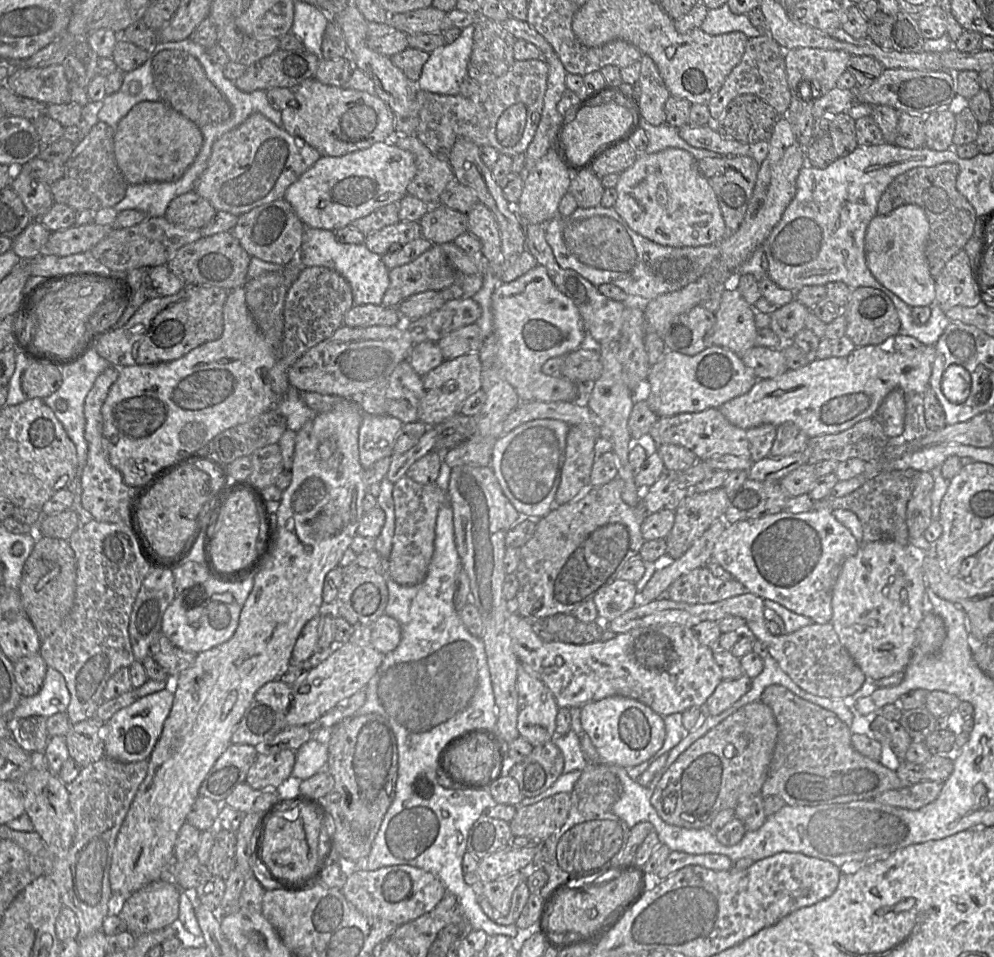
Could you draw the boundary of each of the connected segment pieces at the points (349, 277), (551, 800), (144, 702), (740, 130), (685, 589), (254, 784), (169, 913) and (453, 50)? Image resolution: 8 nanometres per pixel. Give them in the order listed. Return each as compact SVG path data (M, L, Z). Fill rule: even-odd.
M306 226L297 260L302 267L323 266L342 275L351 287L354 305L382 304L383 295L389 286L389 269L381 256L371 252L363 243L341 243L333 231Z
M558 793L529 806L516 806L517 812L509 822L513 837L533 837L545 840L561 829L571 808L570 794Z
M172 685L161 691L138 698L133 704L117 711L99 730L105 744L106 756L122 762L149 759L160 737L164 721L173 703Z
M741 94L730 101L714 127L725 137L754 144L769 141L779 113L755 94Z
M699 567L678 577L663 597L688 604L709 604L745 593L746 588L737 580L721 580L707 567Z
M293 750L259 751L245 782L255 790L276 790L291 775L295 758Z
M159 879L135 891L118 917L138 937L177 923L181 889L172 879Z
M474 25L463 28L454 42L430 52L416 82L419 90L441 95L459 94L461 81L469 76L467 68L473 47L474 29Z

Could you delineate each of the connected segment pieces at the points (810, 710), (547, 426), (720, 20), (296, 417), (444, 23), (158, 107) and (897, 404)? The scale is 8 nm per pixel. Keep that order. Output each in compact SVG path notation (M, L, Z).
M778 684L766 687L760 700L772 709L778 725L772 761L760 792L764 798L779 796L787 805L819 806L872 800L887 790L905 787L895 771L863 756L853 747L849 727L832 711L804 700Z
M544 418L523 423L495 441L490 467L505 496L521 517L542 518L555 506L569 425L563 421Z
M727 3L720 7L709 9L700 27L704 32L711 35L742 31L750 38L762 34L762 31L750 22L747 14L733 13Z
M291 385L273 408L286 418L287 428L296 433L307 421L317 415L317 412L303 401L301 391Z
M433 6L392 14L388 24L407 35L443 32L453 27L447 13Z
M161 100L137 103L114 130L116 163L128 184L179 179L194 162L202 144L200 128Z
M901 389L892 390L873 417L889 438L898 438L904 431L906 394Z

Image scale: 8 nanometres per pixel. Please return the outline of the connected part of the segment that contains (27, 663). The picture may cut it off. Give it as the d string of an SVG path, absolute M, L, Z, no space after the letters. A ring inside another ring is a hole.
M40 653L23 657L13 663L14 675L22 696L33 696L39 692L45 679L47 665Z

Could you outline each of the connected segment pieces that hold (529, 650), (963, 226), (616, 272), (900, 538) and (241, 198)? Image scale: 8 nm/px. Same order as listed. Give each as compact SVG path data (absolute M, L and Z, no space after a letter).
M512 610L507 619L507 632L519 663L541 680L552 692L560 708L582 708L590 702L612 696L623 696L637 700L650 707L662 717L683 713L691 707L703 707L716 687L722 674L713 653L714 648L702 645L692 629L681 625L651 625L617 633L608 641L585 645L568 644L561 641L544 642L537 635L536 623Z
M945 162L933 167L915 167L897 176L883 192L877 213L888 215L904 204L916 204L926 213L930 232L926 246L926 257L930 274L937 279L945 265L958 252L964 249L974 233L977 215L972 204L956 187L959 166Z
M602 205L577 207L567 216L556 215L544 224L545 237L560 267L576 271L595 287L613 284L627 295L636 295L646 301L656 296L679 290L696 281L718 257L720 244L691 247L673 247L658 244L632 230L614 207Z
M914 469L881 471L852 493L835 498L828 496L814 502L813 509L843 509L853 512L862 526L863 542L893 541L909 545L906 524L907 504L917 485L920 472Z
M253 113L214 142L207 167L199 177L194 191L208 200L216 211L240 216L260 205L283 199L287 188L320 157L321 154L302 139L290 135L261 113Z

